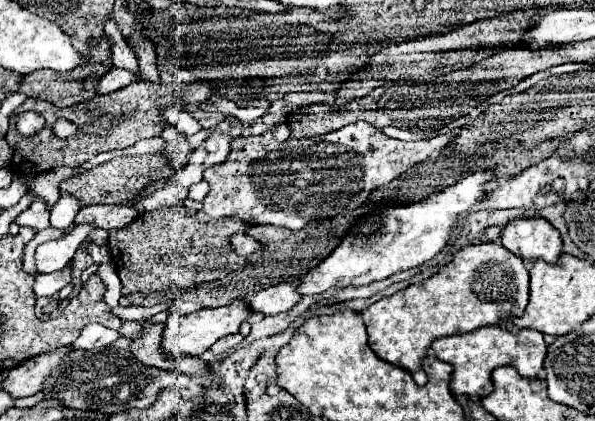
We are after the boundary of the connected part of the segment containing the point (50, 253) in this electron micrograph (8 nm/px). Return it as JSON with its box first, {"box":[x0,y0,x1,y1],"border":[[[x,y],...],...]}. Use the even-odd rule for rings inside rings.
{"box":[35,226,93,272],"border":[[[75,226],[75,230],[59,240],[45,242],[37,246],[35,262],[39,272],[55,272],[63,266],[67,266],[69,260],[73,260],[73,254],[77,252],[77,246],[87,240],[87,236],[93,232],[93,226]]]}

